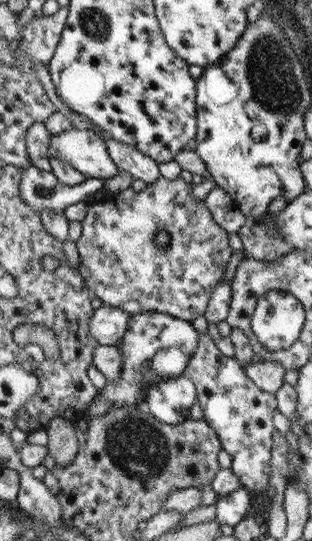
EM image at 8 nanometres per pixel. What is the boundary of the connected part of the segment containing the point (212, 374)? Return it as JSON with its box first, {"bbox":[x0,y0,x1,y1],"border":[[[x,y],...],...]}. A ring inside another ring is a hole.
{"bbox":[183,331,278,491],"border":[[[208,331],[201,335],[200,347],[197,348],[195,355],[186,371],[183,373],[192,379],[196,384],[196,393],[199,395],[198,403],[204,413],[204,421],[219,434],[223,449],[231,455],[231,471],[241,480],[243,488],[255,491],[270,490],[269,477],[271,477],[271,449],[273,449],[273,416],[278,408],[276,395],[261,391],[258,385],[247,377],[237,358],[227,357],[215,346],[214,341],[209,336]]]}

